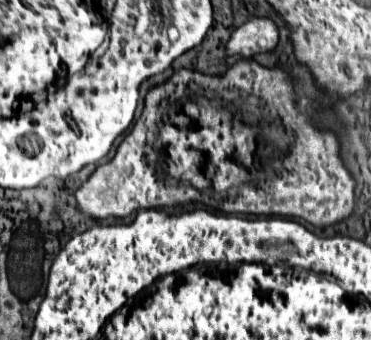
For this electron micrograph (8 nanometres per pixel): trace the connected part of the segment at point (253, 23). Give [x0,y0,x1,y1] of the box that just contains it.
[228,17,280,59]

